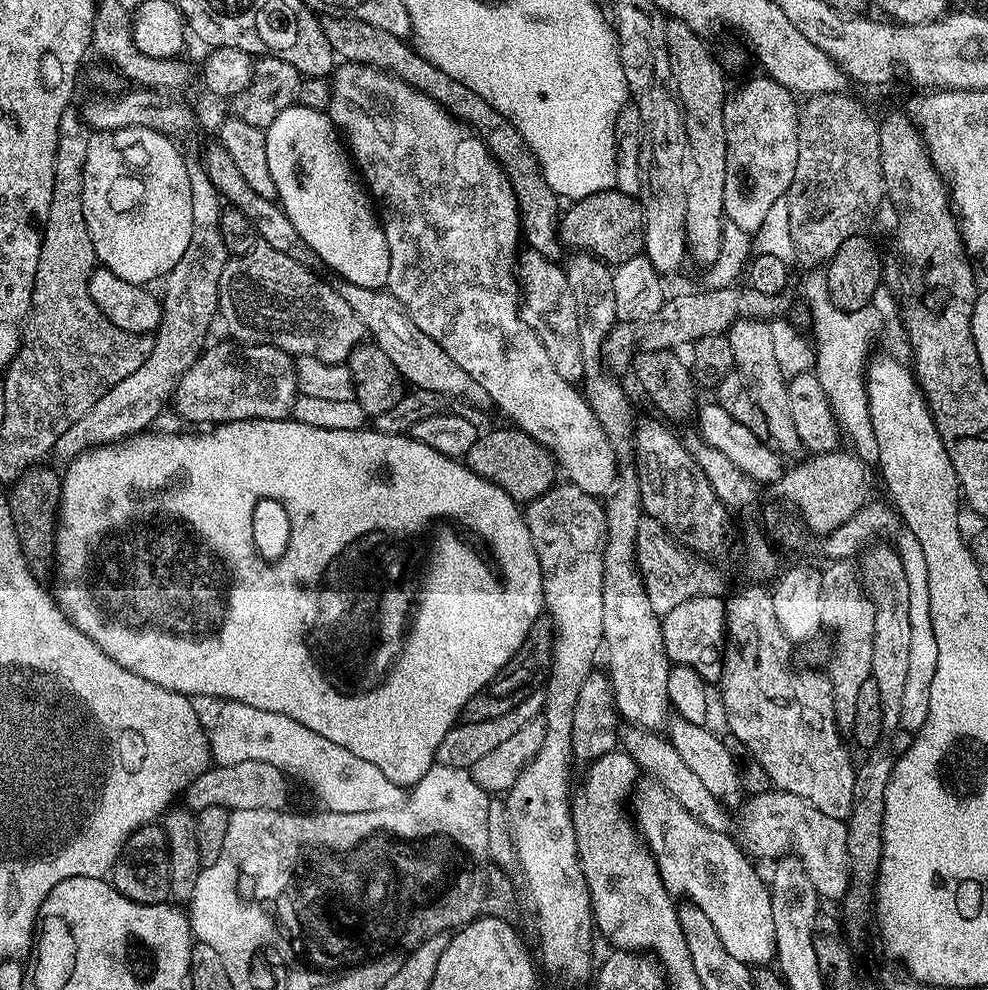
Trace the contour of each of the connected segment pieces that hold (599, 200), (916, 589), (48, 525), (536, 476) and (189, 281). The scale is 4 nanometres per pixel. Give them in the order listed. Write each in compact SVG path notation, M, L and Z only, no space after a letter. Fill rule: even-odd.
M608 189L586 195L570 207L560 221L560 240L565 247L589 252L612 266L628 261L643 251L644 209L635 197L622 194L616 189Z
M907 530L899 533L898 551L906 570L906 582L910 582L910 666L906 673L905 693L902 694L902 718L900 728L915 734L920 731L930 714L930 684L938 670L938 642L934 626L930 622L930 582L926 570L926 558L922 555L922 542Z
M33 466L11 485L7 493L10 514L14 518L14 530L20 539L20 545L24 556L28 559L28 565L36 573L37 577L44 578L49 575L56 555L56 530L60 515L60 490L62 476L58 471L45 466Z
M515 426L507 427L496 428L493 432L485 431L474 442L474 446L470 446L462 460L470 470L474 470L474 474L486 478L486 482L494 482L494 486L506 490L506 494L510 494L517 504L527 506L554 487L558 465L551 452L530 438L530 434Z
M203 163L188 164L190 178L190 207L194 223L190 225L190 243L187 244L182 258L178 258L178 266L170 270L162 281L162 317L155 333L152 350L146 362L130 378L122 378L118 386L106 390L62 438L58 438L54 456L63 462L71 462L89 448L99 448L101 444L115 444L127 440L129 436L151 429L156 415L164 408L167 400L173 399L176 386L182 374L194 366L194 362L206 341L212 323L217 323L220 311L220 283L222 270L230 259L226 244L222 242L222 226L220 214L222 197L220 191L210 182Z

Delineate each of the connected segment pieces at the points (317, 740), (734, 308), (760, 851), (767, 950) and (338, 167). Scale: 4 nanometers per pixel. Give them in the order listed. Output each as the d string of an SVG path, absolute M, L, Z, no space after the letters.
M237 700L225 701L216 718L214 730L210 734L213 757L223 764L237 764L238 762L268 762L272 766L282 769L285 775L298 777L308 784L311 790L322 800L327 811L336 813L374 813L397 811L403 804L405 789L398 787L386 778L386 774L378 766L371 765L364 758L351 754L344 746L331 742L322 734L303 726L297 719L289 718L281 712L258 710L249 703Z
M709 287L708 292L692 292L689 296L676 296L665 299L663 306L652 318L626 322L617 321L607 339L604 340L600 358L609 366L620 372L631 369L632 361L640 352L654 350L680 350L680 347L691 346L696 341L713 334L727 333L732 324L741 319L739 287Z
M773 790L753 796L747 802L748 817L744 820L743 847L753 857L765 856L769 862L789 854L796 856L806 868L820 898L825 901L843 901L852 882L852 867L846 846L847 823L830 818L830 814L822 814L822 810L789 792Z
M651 778L641 779L637 783L634 789L635 800L635 827L644 843L648 845L652 857L656 859L656 865L666 890L676 898L688 895L686 897L690 903L698 910L702 910L702 914L706 914L706 918L710 918L710 923L718 932L722 946L726 946L726 954L738 958L738 962L749 966L767 965L776 954L771 894L765 877L760 877L752 869L751 862L753 863L753 861L745 855L741 845L737 841L736 845L731 840L731 835L723 832L711 832L706 826L702 826L702 822L698 822L698 818L694 818L688 813L673 796L666 794L666 790L662 790L662 786Z
M295 103L282 110L264 133L266 138L266 166L270 166L270 178L274 178L276 200L284 213L294 222L294 230L302 234L302 242L318 254L321 265L333 268L345 284L363 288L383 289L390 274L390 246L386 246L383 223L374 211L373 201L354 167L354 161L342 143L341 133L327 111L319 112Z

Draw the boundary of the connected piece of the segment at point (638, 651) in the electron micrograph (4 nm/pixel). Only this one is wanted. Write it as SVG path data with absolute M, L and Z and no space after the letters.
M621 467L615 488L606 500L604 510L608 541L604 555L604 573L602 574L602 630L604 631L603 647L608 648L608 668L606 675L612 682L612 696L616 699L616 711L628 719L629 725L659 733L670 719L668 703L668 674L670 661L666 646L662 642L661 617L650 606L650 598L644 589L643 578L637 571L636 539L638 524L642 517L640 506L640 479L636 476L635 467Z

